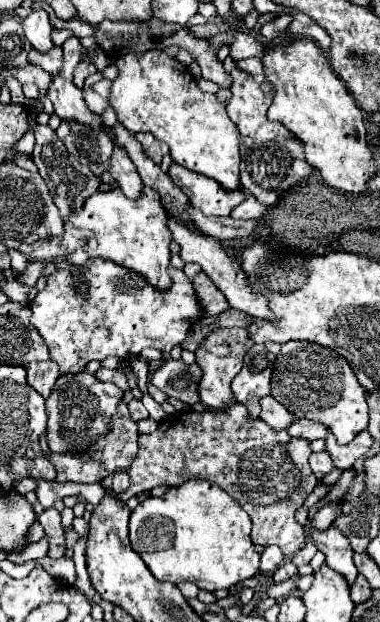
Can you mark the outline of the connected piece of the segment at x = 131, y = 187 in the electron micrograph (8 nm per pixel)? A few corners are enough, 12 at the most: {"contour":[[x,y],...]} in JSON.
{"contour":[[115,147],[109,173],[125,197],[139,199],[143,181],[137,167]]}

